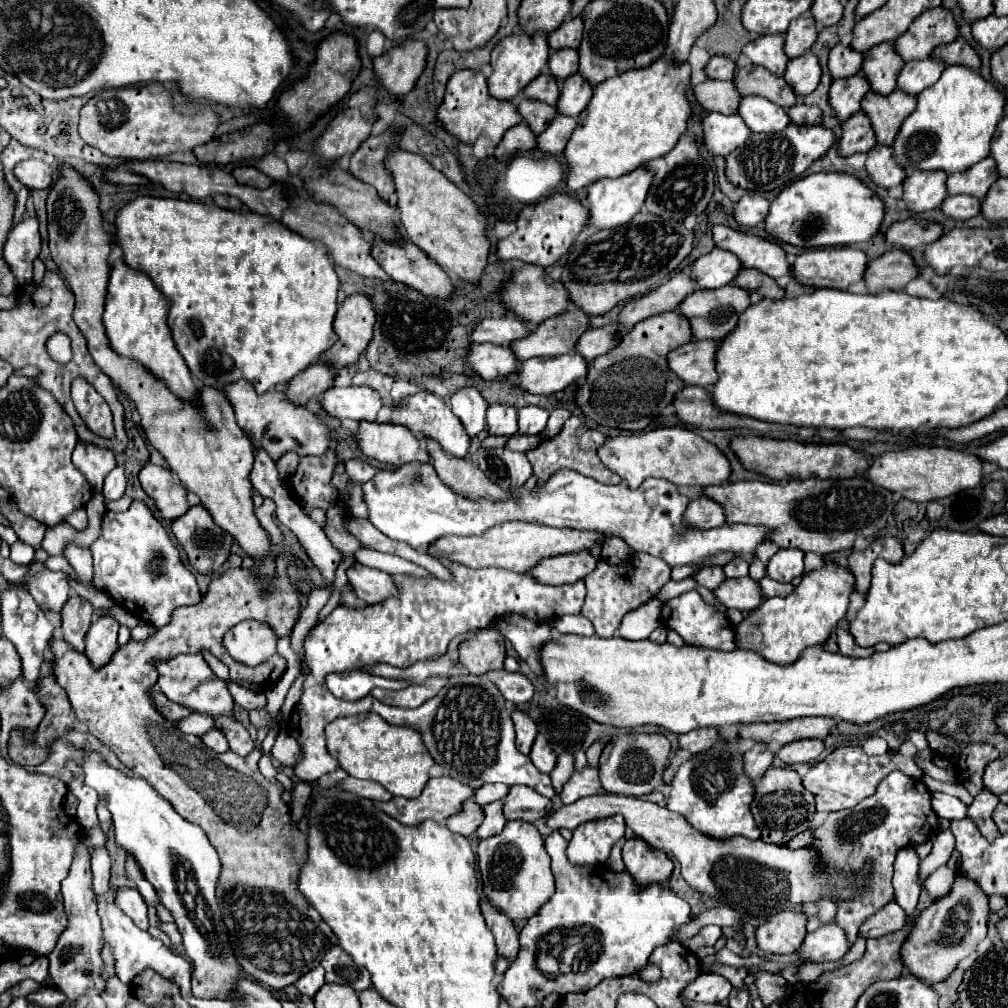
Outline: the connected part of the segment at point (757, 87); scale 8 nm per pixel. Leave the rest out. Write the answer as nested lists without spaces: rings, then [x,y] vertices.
[[[736,64],[732,82],[740,96],[748,96],[748,94],[764,96],[766,100],[770,100],[782,108],[790,108],[796,104],[796,96],[788,88],[788,84],[782,78],[772,76],[768,70],[764,70],[760,66],[750,64],[750,70],[748,70],[748,66]]]

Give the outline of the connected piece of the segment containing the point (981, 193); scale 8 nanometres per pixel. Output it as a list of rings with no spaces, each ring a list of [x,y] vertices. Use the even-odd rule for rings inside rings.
[[[984,158],[978,164],[974,164],[972,168],[968,168],[968,172],[962,172],[960,176],[948,176],[946,180],[946,188],[950,196],[956,194],[968,194],[974,198],[984,198],[986,192],[990,190],[992,182],[996,182],[996,168],[994,168],[994,160],[992,158]]]

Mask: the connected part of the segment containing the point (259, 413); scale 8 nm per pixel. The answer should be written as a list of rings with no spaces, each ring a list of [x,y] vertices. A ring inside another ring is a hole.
[[[238,380],[234,384],[226,386],[226,394],[234,406],[238,426],[242,430],[248,428],[250,436],[262,444],[262,448],[278,460],[284,452],[292,450],[298,456],[320,456],[330,446],[330,428],[324,426],[324,420],[316,418],[312,412],[294,406],[292,402],[284,400],[282,392],[276,388],[270,388],[264,394],[256,394],[252,384],[248,380]]]

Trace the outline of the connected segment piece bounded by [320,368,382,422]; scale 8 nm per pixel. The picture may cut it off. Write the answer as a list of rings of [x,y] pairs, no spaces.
[[[343,368],[338,372],[333,386],[322,394],[322,410],[338,420],[374,420],[382,406],[380,396],[372,388],[351,384],[352,375],[347,368]]]

